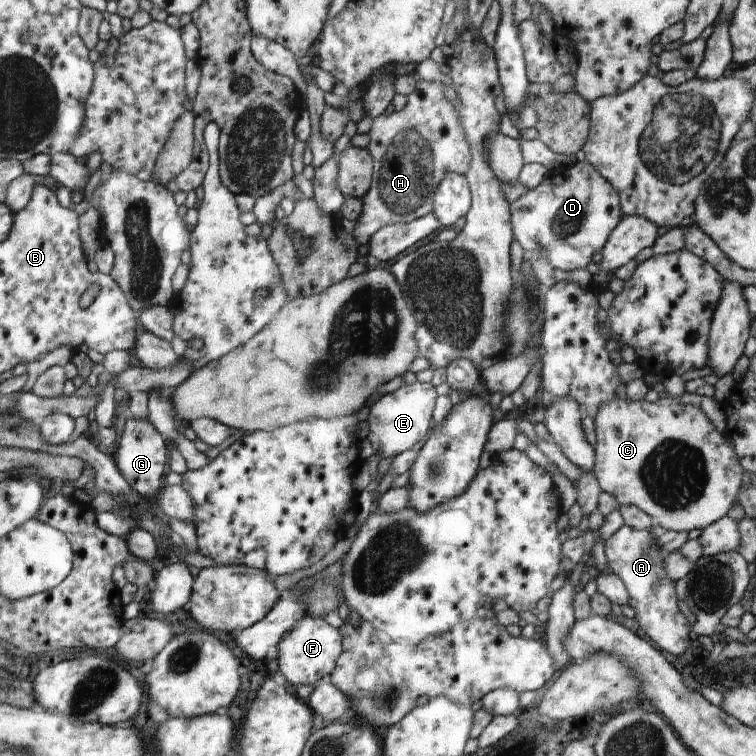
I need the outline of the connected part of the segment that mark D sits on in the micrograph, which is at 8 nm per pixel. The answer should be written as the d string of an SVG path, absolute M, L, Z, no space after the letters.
M587 160L577 161L574 165L564 167L560 174L546 177L536 188L527 190L526 194L511 202L510 211L515 239L523 248L524 254L530 256L540 253L558 270L587 268L592 256L603 250L612 229L624 215L619 202L619 191Z

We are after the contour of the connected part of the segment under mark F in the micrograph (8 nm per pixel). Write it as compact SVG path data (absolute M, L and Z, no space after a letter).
M306 615L295 622L294 628L282 638L274 651L278 660L279 675L286 683L296 686L313 686L326 674L334 672L343 654L343 635L322 617Z

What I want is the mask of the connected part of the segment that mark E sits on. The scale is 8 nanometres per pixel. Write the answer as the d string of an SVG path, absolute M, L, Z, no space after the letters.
M414 382L408 386L401 386L396 392L384 395L379 401L370 406L368 422L368 440L372 450L382 458L394 458L401 452L412 448L420 440L424 440L430 433L431 422L437 399L436 389L431 383Z

